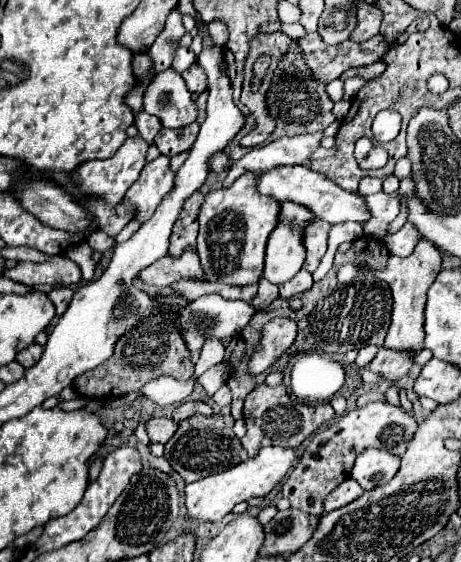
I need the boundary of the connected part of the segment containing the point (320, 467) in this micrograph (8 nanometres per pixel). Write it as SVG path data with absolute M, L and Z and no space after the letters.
M387 401L367 403L365 407L349 411L345 417L319 429L311 437L311 441L305 443L305 451L299 463L283 483L281 489L283 497L291 501L293 509L303 509L309 515L321 515L323 499L339 485L339 481L349 477L355 457L359 453L363 453L369 447L377 447L377 449L387 449L393 455L403 455L417 427L419 423L413 411L405 411L401 405L391 405Z

